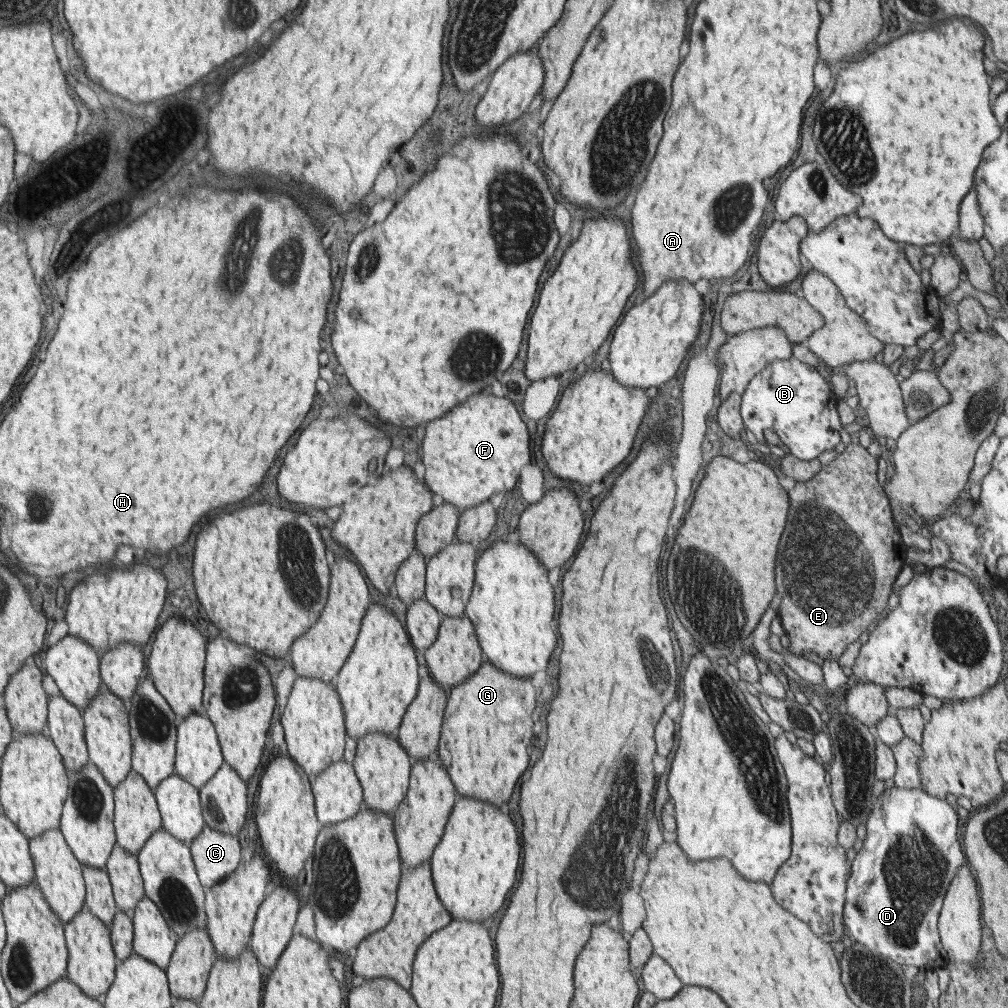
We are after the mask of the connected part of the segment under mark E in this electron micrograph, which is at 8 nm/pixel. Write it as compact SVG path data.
M850 443L846 446L842 454L838 454L836 459L830 463L823 465L821 471L811 478L801 479L796 482L794 488L789 490L790 510L788 512L788 522L786 522L786 530L782 534L780 540L780 548L778 548L778 558L776 558L776 588L782 594L782 602L779 608L778 616L781 618L782 626L785 634L790 637L791 643L788 647L790 654L795 657L802 657L805 651L815 652L818 656L828 659L840 659L844 651L848 648L848 644L858 640L858 636L867 630L868 625L876 621L878 615L887 608L888 598L892 592L892 584L896 580L900 570L906 563L905 552L906 545L900 537L899 527L895 525L893 513L889 498L885 494L885 490L878 482L878 460L872 457L868 452L866 444Z

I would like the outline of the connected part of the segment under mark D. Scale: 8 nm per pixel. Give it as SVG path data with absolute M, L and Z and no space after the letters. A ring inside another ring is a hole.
M898 786L885 788L880 797L874 799L872 810L865 822L867 833L862 850L856 852L856 857L851 864L850 878L846 882L846 895L844 911L842 911L843 924L847 934L853 941L858 941L861 945L867 946L874 954L888 958L894 964L908 966L917 966L926 970L934 970L945 966L948 961L947 952L941 943L938 930L938 915L942 911L942 905L945 899L946 890L950 887L952 879L956 877L956 871L962 863L966 862L963 846L958 840L958 829L960 822L955 806L951 805L947 799L936 798L929 795L925 790L920 788L900 788Z

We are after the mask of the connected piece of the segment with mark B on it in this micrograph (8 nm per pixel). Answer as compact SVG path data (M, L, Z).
M792 356L787 359L775 360L768 363L756 377L748 384L741 395L741 417L758 439L758 442L770 447L771 455L780 457L794 455L800 460L812 460L827 450L834 450L840 445L841 432L844 426L840 423L836 404L840 398L830 390L830 383L826 382L817 368L808 366L805 362Z

